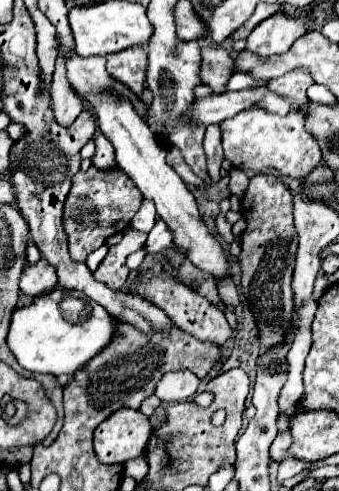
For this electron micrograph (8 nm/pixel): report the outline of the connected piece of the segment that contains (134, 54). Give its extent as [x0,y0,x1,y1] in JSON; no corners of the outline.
[107,49,147,95]

